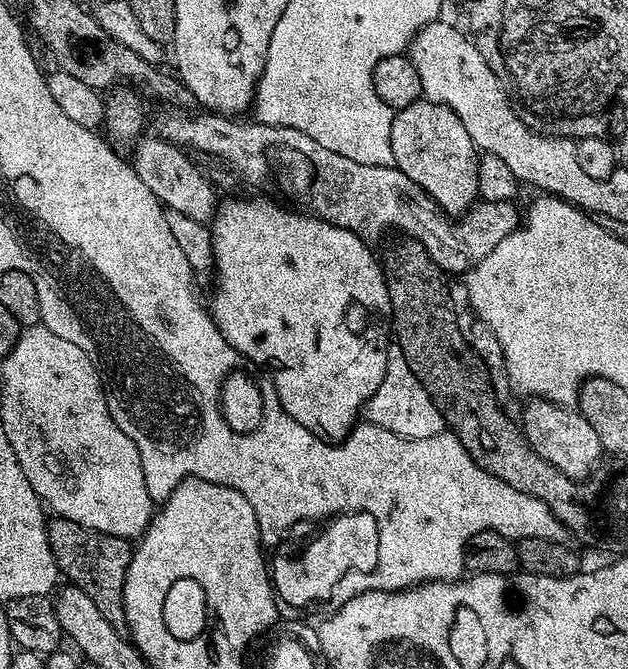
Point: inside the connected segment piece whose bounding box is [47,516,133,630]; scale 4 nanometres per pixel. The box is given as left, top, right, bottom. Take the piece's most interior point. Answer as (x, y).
(97, 563)

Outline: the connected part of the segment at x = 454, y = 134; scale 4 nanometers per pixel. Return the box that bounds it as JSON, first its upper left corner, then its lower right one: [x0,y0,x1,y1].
[390,98,480,218]

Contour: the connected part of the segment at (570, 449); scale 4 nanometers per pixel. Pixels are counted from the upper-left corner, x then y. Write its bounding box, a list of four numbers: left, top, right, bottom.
[522,398,602,482]

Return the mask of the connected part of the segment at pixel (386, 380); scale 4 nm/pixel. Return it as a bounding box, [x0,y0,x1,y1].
[366,344,446,440]

